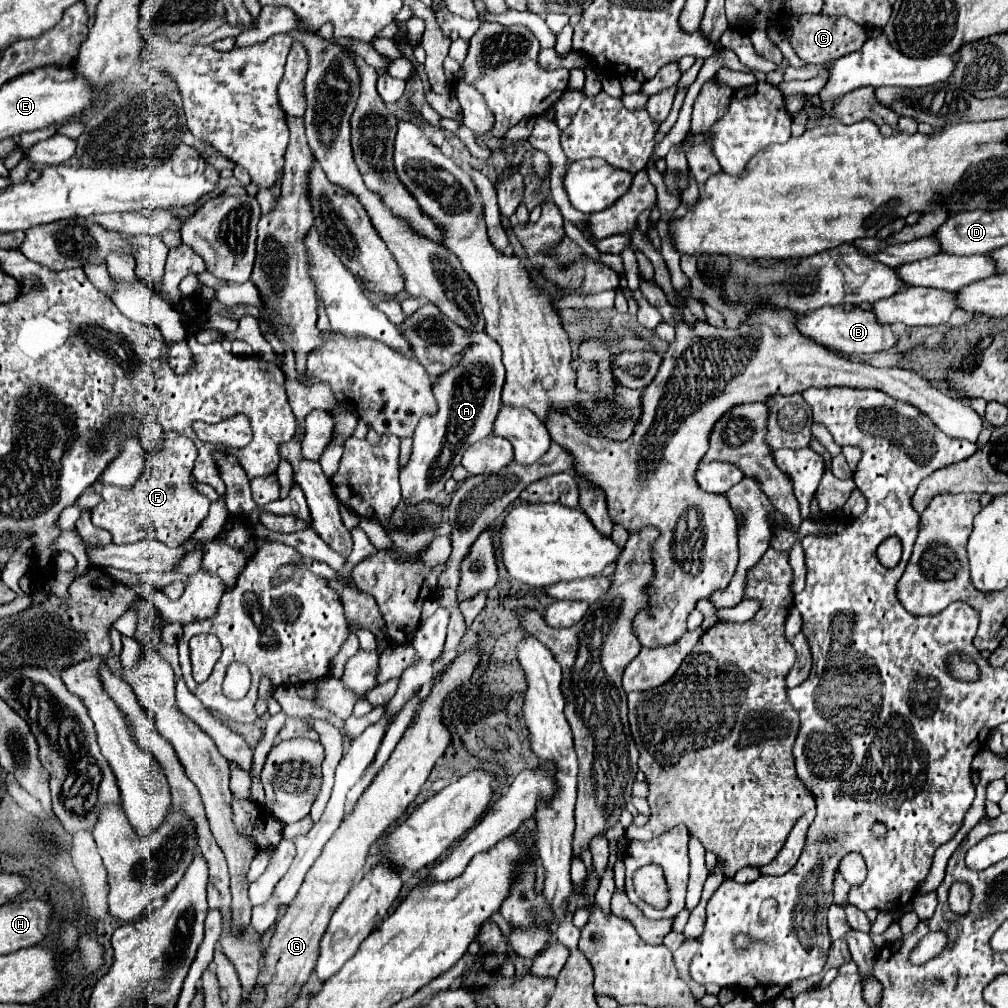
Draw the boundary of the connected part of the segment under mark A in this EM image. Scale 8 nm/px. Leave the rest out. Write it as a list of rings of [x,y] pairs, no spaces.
[[[465,330],[471,344],[465,348],[461,360],[443,372],[433,384],[437,412],[423,416],[413,434],[413,454],[409,464],[401,470],[401,494],[409,504],[419,500],[439,500],[451,472],[461,464],[463,452],[491,434],[493,420],[501,406],[501,388],[505,384],[505,368],[501,362],[501,348],[487,336],[487,332]]]

